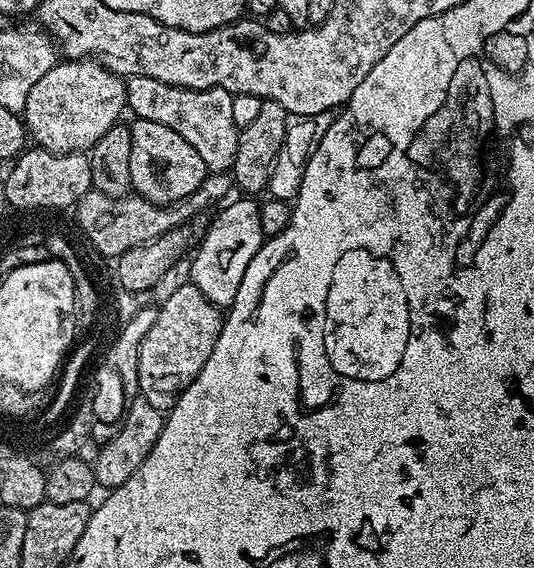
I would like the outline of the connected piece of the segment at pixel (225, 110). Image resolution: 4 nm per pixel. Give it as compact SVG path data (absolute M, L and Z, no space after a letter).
M144 74L126 79L128 111L132 110L135 118L144 118L165 124L177 132L193 148L197 148L197 156L205 160L208 171L230 171L233 160L237 156L237 140L240 130L233 124L233 100L235 95L225 88L214 86L208 90L186 90L173 84L165 84L161 80L153 80Z

